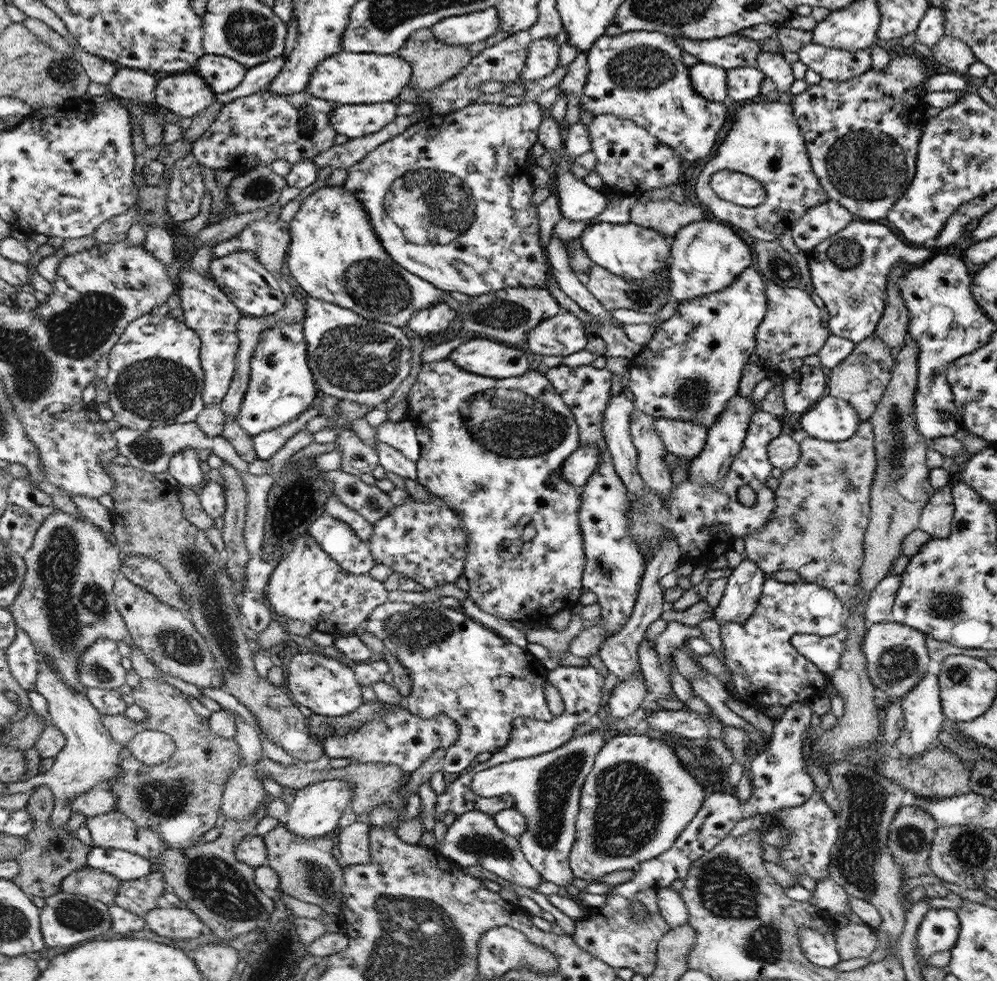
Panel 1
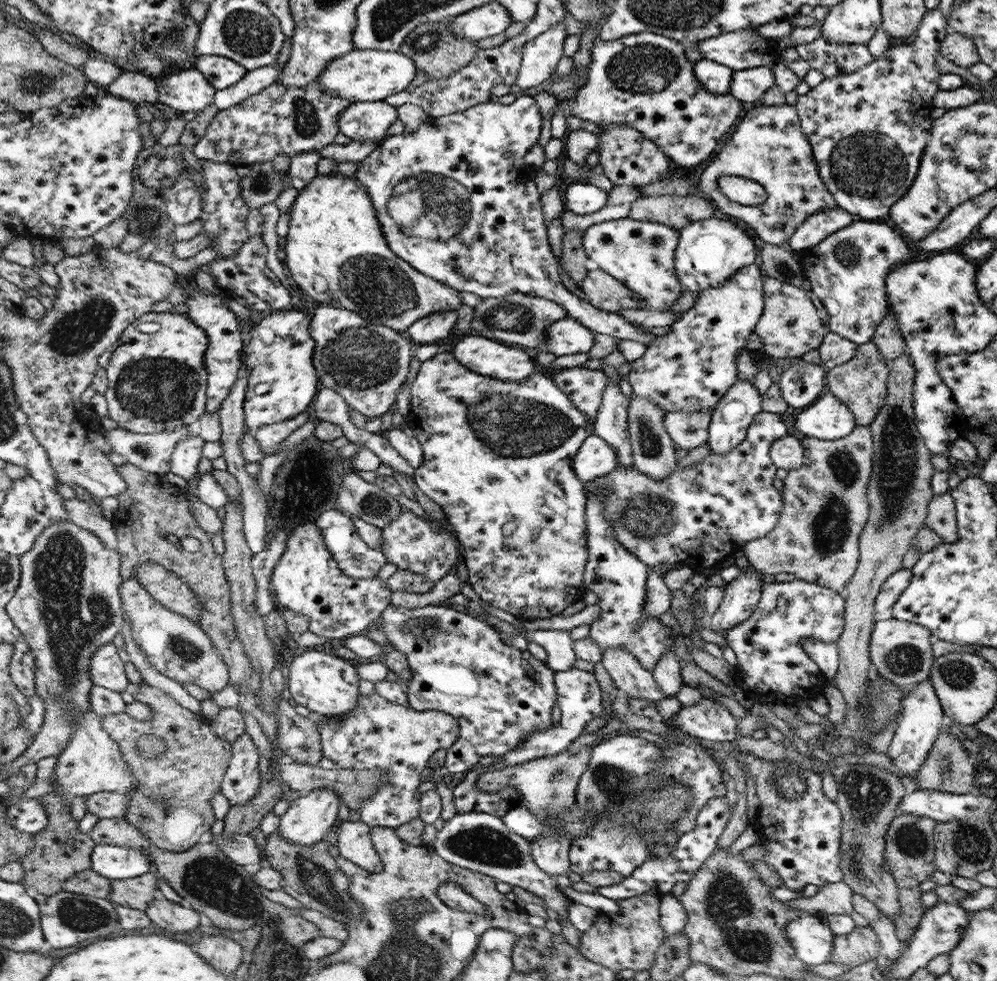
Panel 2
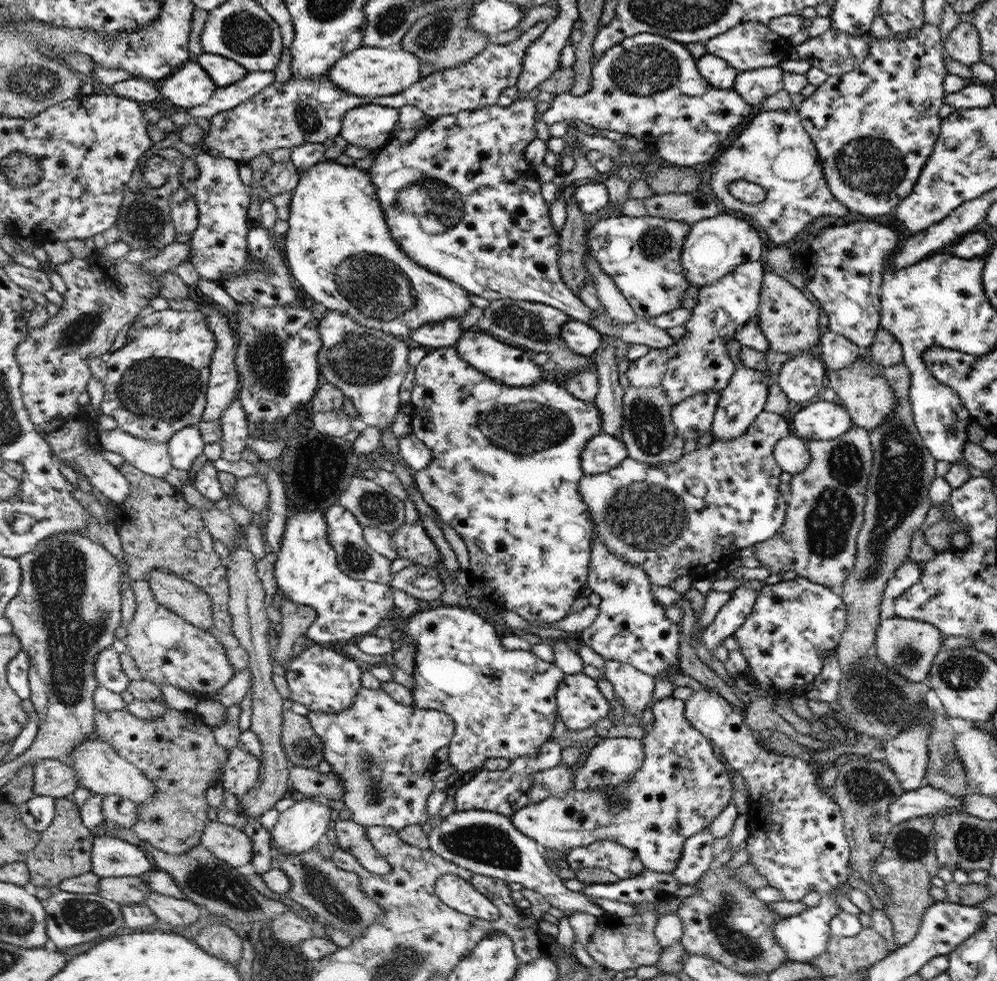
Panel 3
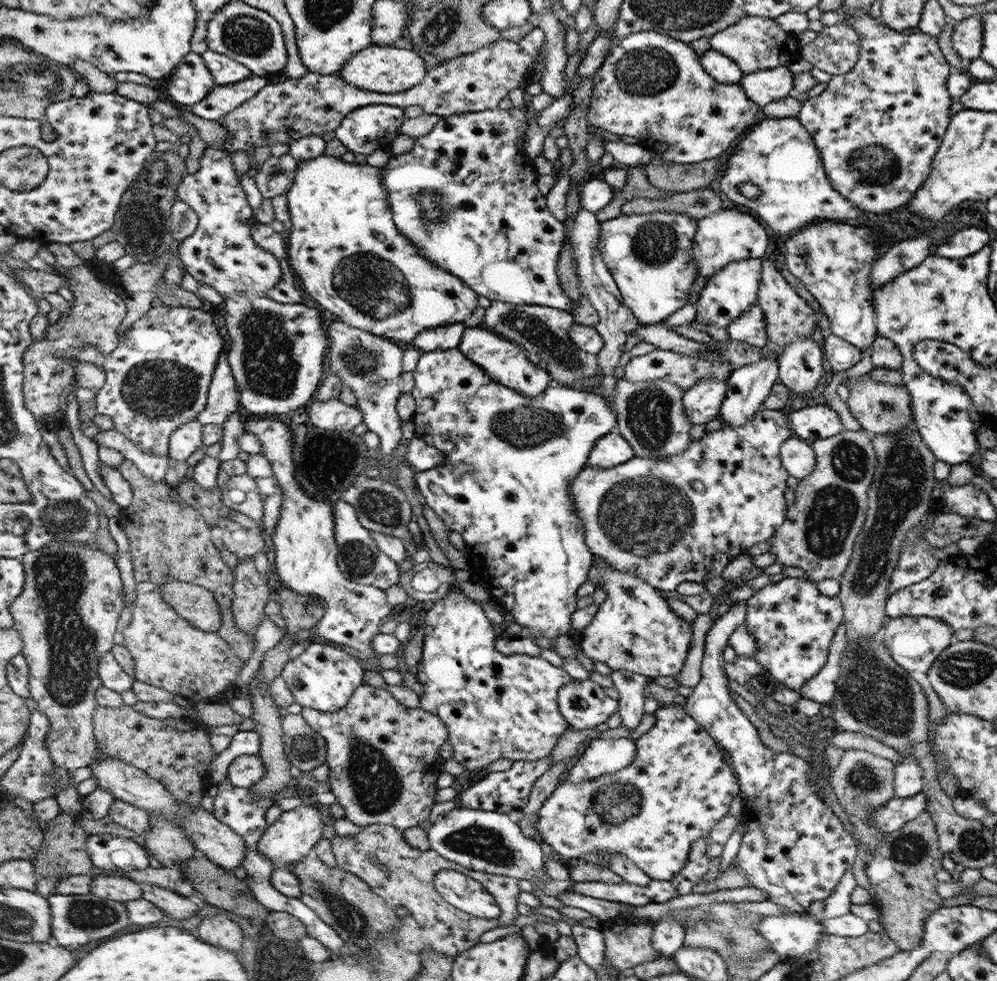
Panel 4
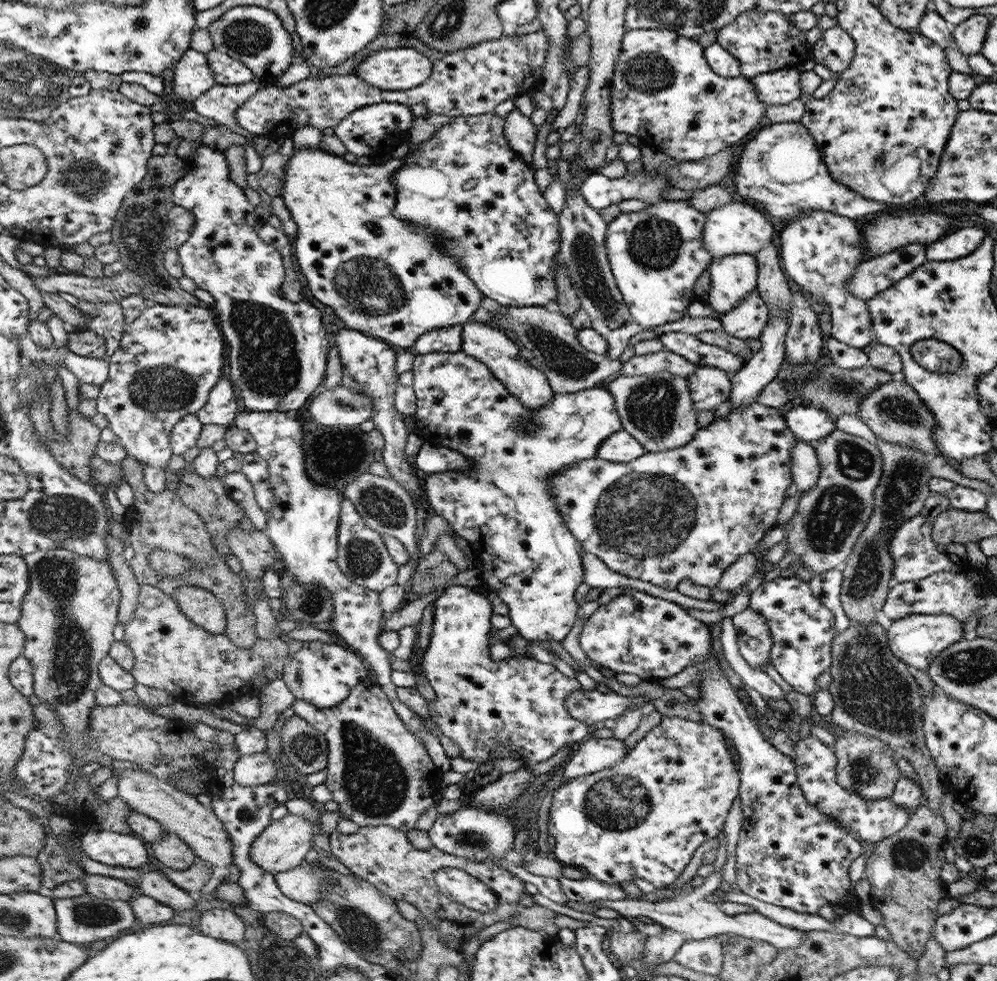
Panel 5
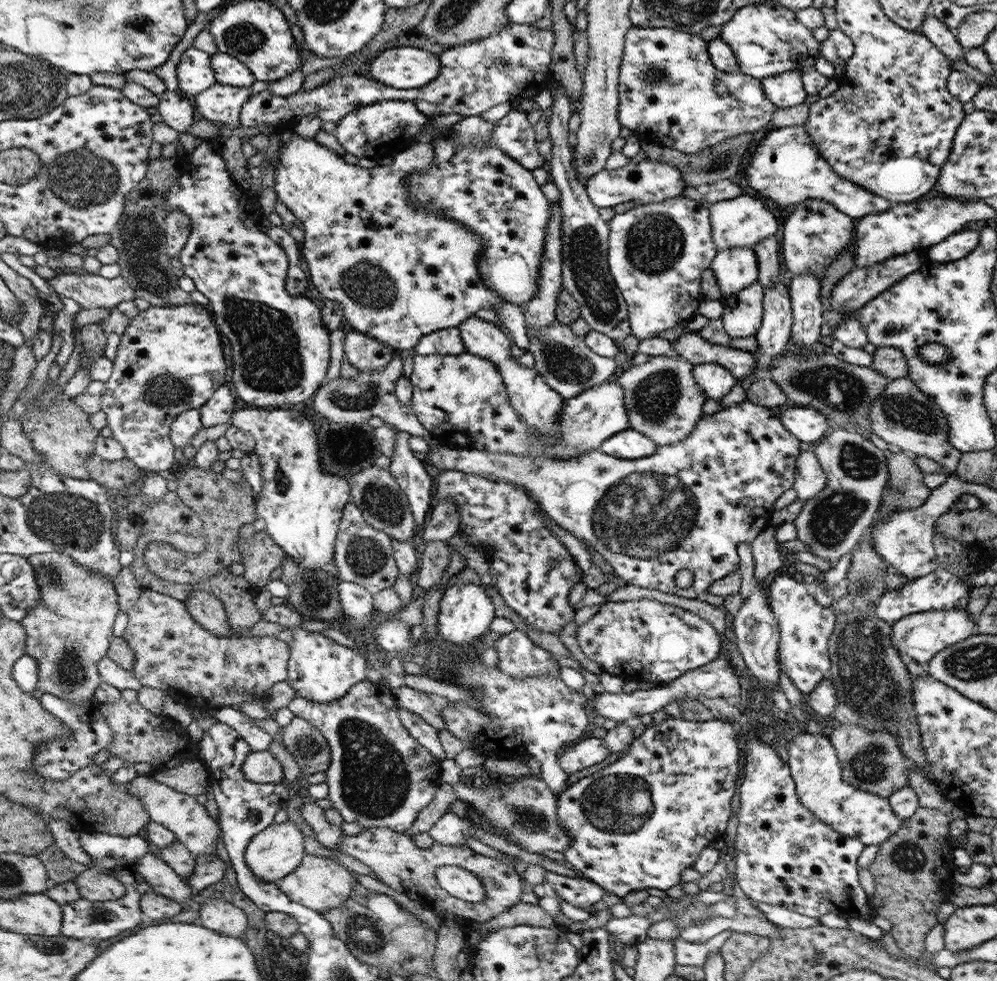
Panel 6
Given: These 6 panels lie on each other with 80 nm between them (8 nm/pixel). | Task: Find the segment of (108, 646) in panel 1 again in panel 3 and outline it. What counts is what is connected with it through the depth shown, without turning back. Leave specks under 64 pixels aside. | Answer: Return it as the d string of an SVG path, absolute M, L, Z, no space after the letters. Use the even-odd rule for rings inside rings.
M106 648L100 652L95 661L95 677L98 678L99 687L114 693L122 693L128 688L131 678L124 674L120 666L120 658L114 648Z

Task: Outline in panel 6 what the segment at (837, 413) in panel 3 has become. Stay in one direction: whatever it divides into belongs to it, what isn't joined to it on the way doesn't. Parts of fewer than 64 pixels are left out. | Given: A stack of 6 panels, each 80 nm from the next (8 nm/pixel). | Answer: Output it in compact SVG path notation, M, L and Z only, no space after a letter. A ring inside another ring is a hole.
M809 407L788 408L782 412L779 419L783 421L788 432L795 434L804 442L820 441L834 428L830 420Z

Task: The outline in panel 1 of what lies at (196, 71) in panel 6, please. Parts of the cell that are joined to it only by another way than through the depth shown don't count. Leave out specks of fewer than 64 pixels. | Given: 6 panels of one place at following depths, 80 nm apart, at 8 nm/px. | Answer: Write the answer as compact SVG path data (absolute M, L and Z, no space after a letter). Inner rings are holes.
M195 71L169 74L157 82L154 102L178 116L193 118L214 102L210 87Z

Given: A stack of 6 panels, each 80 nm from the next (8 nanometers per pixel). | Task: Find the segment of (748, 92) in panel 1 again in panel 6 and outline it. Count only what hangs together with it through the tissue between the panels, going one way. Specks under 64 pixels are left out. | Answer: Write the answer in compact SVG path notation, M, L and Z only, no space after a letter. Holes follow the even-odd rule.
M800 71L783 72L762 80L768 99L778 108L788 108L804 103L807 92L803 87Z

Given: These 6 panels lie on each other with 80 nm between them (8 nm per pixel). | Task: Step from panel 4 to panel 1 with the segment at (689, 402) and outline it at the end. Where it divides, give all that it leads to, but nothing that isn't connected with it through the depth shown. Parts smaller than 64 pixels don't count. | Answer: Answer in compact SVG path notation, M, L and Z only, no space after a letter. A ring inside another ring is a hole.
M660 418L656 419L653 425L662 439L665 450L681 459L694 459L707 444L708 428L703 424Z

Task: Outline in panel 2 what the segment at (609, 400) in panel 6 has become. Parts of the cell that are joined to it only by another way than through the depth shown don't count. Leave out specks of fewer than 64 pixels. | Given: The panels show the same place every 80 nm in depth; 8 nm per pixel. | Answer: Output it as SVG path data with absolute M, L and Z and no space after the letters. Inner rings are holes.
M447 350L446 352L441 352L436 356L430 357L428 360L425 360L420 365L420 369L416 376L416 379L409 386L410 393L410 402L412 404L412 409L410 410L410 414L405 418L405 422L409 427L414 428L415 436L419 439L419 443L423 445L423 452L425 453L425 460L422 466L418 467L415 470L415 474L413 475L412 482L416 482L418 488L431 498L442 508L445 517L448 522L454 526L455 534L457 536L457 540L459 544L464 548L465 557L463 558L467 564L468 576L470 580L467 581L468 584L472 587L472 590L480 596L484 602L490 604L494 608L499 608L504 612L508 612L513 614L518 620L528 621L532 619L546 619L546 618L557 618L559 620L559 614L564 612L567 607L570 607L570 604L574 604L574 602L578 602L580 598L583 598L582 592L584 590L584 566L588 562L588 549L587 549L587 540L586 540L586 523L585 523L585 510L586 510L586 501L587 501L587 493L585 492L584 484L579 480L579 477L576 476L574 471L574 457L582 448L584 440L586 440L587 436L592 432L592 422L588 418L587 414L584 414L583 410L580 410L579 406L577 406L570 397L560 389L555 381L553 381L550 377L546 377L542 375L540 372L534 372L534 374L528 376L527 379L519 380L519 381L503 381L498 380L489 376L484 376L481 373L477 373L473 369L469 369L462 362L455 359L455 355L451 350Z

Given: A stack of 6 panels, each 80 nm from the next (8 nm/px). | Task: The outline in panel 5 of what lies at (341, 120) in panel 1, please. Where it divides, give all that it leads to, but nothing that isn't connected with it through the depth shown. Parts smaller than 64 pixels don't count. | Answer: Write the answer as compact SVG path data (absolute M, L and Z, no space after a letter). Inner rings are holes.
M383 102L371 104L368 107L359 108L351 112L335 127L334 134L340 142L344 143L347 152L358 157L370 157L372 159L392 155L394 148L400 142L408 142L409 130L412 121L416 118L409 106L397 102Z

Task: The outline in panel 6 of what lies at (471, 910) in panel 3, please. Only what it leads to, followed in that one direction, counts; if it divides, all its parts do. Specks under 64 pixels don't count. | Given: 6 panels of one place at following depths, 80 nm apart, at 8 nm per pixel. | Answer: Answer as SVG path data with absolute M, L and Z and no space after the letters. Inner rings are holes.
M443 866L436 872L438 884L452 897L475 903L486 902L483 882L469 870L458 866Z

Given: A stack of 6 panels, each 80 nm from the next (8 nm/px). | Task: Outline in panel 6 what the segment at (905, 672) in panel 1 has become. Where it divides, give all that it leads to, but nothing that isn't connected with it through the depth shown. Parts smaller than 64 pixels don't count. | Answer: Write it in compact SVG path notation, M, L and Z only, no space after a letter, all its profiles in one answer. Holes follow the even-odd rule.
M945 609L909 614L892 625L891 640L899 655L906 654L920 665L926 665L936 653L957 644L973 634L976 623L966 610Z

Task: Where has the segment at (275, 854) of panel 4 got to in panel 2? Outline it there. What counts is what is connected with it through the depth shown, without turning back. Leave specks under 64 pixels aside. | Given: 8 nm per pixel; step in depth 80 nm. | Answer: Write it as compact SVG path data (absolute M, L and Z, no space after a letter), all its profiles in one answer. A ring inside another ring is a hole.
M327 788L300 794L299 798L290 800L288 810L281 814L276 832L291 843L311 846L332 830L340 799L334 789Z

